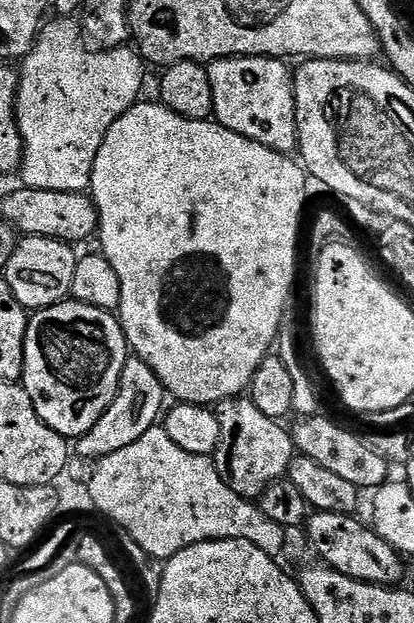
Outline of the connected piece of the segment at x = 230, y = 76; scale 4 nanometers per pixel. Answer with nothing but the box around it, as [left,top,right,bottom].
[209,57,298,154]

